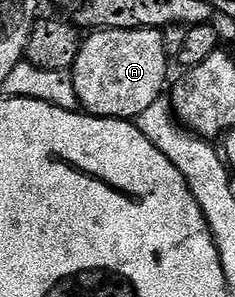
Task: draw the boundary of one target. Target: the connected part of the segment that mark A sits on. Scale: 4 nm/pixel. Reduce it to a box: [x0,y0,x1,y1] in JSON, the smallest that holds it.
[71,28,170,121]

